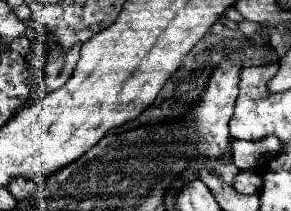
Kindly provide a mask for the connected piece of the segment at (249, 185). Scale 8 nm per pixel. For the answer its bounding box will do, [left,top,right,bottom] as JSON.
[232,170,262,194]

